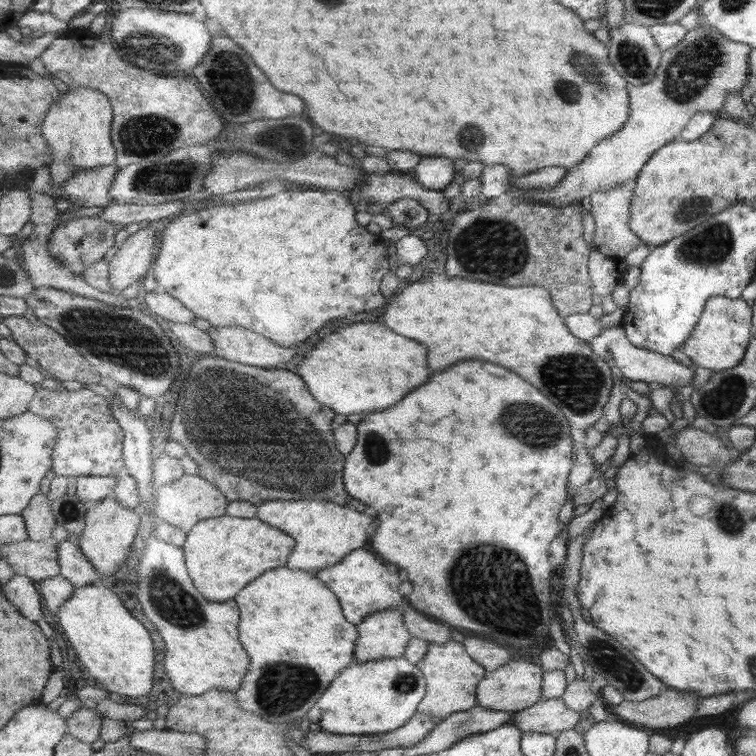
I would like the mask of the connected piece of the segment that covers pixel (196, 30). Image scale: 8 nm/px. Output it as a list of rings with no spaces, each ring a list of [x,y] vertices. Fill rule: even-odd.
[[[117,8],[117,16],[113,16],[109,26],[112,39],[119,44],[127,60],[135,62],[137,66],[155,70],[155,72],[183,72],[187,68],[199,66],[203,56],[211,48],[211,32],[205,22],[195,20],[189,14],[177,12],[163,12],[163,10],[139,10],[139,8]]]

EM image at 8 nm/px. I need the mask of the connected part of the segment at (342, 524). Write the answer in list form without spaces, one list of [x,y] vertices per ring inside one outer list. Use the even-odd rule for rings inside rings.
[[[267,500],[258,506],[257,518],[271,526],[279,526],[279,530],[286,531],[296,538],[297,545],[290,554],[288,567],[303,569],[313,575],[329,566],[335,566],[348,557],[353,550],[367,546],[369,542],[369,526],[373,524],[373,518],[357,512],[347,506],[339,506],[335,502],[325,500]]]

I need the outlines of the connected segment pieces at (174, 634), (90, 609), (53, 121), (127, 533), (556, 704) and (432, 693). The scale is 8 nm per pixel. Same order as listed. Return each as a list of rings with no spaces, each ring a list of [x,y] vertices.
[[[154,530],[140,560],[139,602],[167,642],[167,677],[182,694],[199,696],[217,688],[239,690],[251,666],[251,658],[239,638],[242,622],[239,604],[235,600],[223,604],[211,602],[199,594],[187,572],[183,548],[155,536]]]
[[[100,584],[75,587],[74,593],[67,602],[59,608],[58,618],[60,626],[64,629],[64,634],[76,654],[79,654],[81,662],[87,666],[87,671],[91,672],[91,676],[97,679],[98,685],[106,688],[109,692],[117,694],[125,694],[130,700],[139,698],[139,696],[147,696],[153,686],[155,686],[155,644],[151,640],[149,630],[135,618],[131,616],[131,612],[125,608],[121,598],[109,590],[109,588],[101,588]]]
[[[71,87],[67,92],[62,92],[59,98],[51,105],[43,123],[43,136],[47,144],[51,145],[51,160],[57,165],[71,165],[79,169],[97,168],[99,166],[116,165],[117,150],[112,142],[111,126],[113,126],[113,108],[106,94],[102,90],[91,87]]]
[[[112,495],[91,505],[86,512],[86,527],[79,536],[78,544],[102,575],[115,574],[121,564],[128,559],[128,552],[131,552],[141,525],[141,511],[123,506]]]
[[[543,699],[531,708],[513,714],[510,724],[516,724],[523,733],[553,734],[581,728],[587,722],[584,714],[571,710],[563,699]]]
[[[451,640],[443,645],[431,643],[426,657],[417,666],[426,676],[427,682],[426,695],[418,708],[421,714],[430,714],[440,720],[478,706],[478,686],[489,672],[466,651],[464,642]]]

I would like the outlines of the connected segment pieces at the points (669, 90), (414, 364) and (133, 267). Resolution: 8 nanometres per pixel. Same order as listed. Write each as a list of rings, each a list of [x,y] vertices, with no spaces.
[[[702,20],[702,26],[692,28],[685,33],[685,36],[669,50],[660,53],[660,61],[655,69],[653,78],[639,86],[628,85],[627,92],[630,101],[630,114],[623,127],[611,137],[605,138],[601,143],[594,146],[594,149],[587,154],[587,158],[571,168],[567,168],[565,177],[551,190],[531,189],[522,192],[526,201],[545,203],[552,207],[569,207],[571,201],[580,201],[583,197],[589,196],[598,191],[613,189],[623,183],[633,188],[637,173],[643,164],[661,146],[668,144],[678,138],[681,130],[687,124],[690,116],[695,112],[719,110],[722,107],[724,98],[729,93],[739,93],[741,87],[746,83],[748,77],[748,52],[750,46],[741,42],[733,42],[716,32],[714,28],[707,26]]]
[[[354,322],[319,339],[315,350],[305,354],[296,372],[306,380],[319,402],[345,416],[385,410],[431,376],[427,348],[393,332],[384,322]]]
[[[161,225],[156,229],[147,227],[138,229],[129,235],[109,262],[110,281],[113,292],[120,294],[127,286],[138,284],[151,271],[151,260],[155,257],[155,234],[160,233]]]

